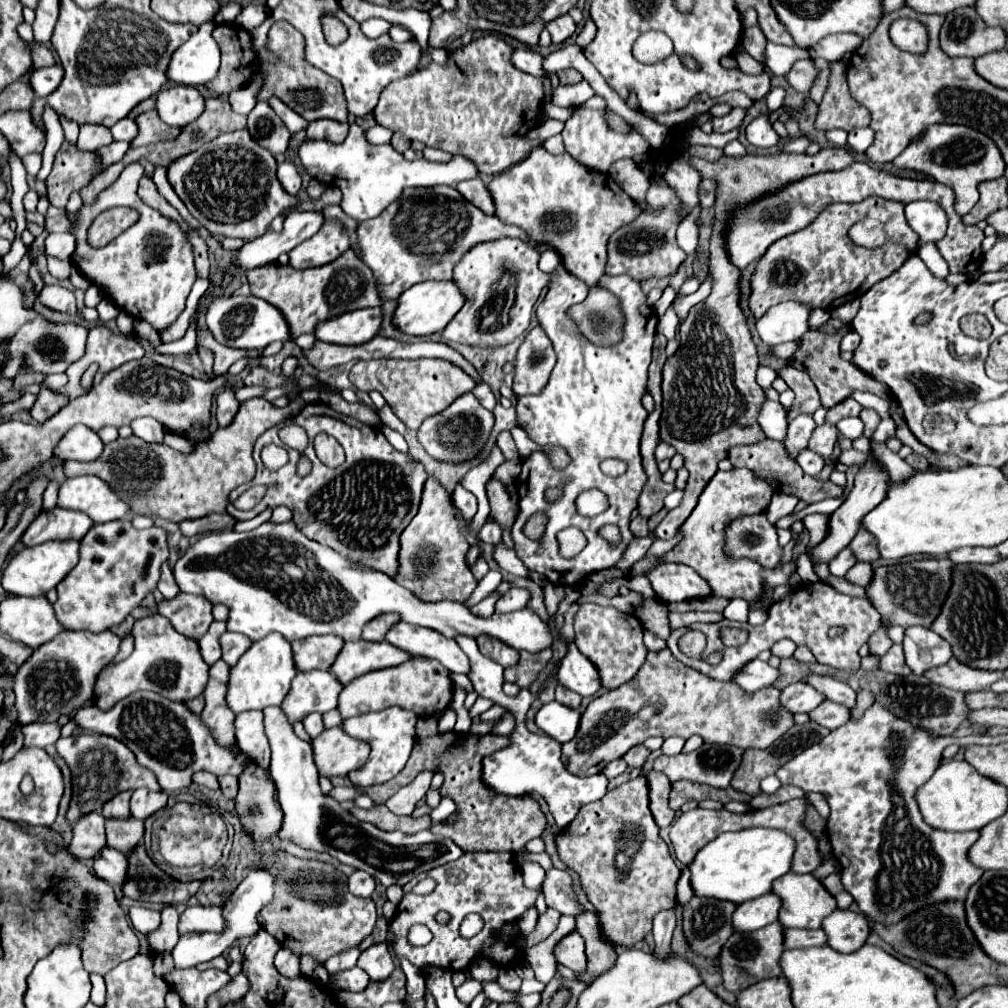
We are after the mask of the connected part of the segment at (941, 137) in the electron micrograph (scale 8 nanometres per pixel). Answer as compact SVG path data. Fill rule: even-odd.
M931 124L923 136L917 136L893 162L895 168L917 170L939 184L947 184L955 192L955 212L965 216L977 202L977 186L1005 174L1005 164L995 142L983 132L963 124Z

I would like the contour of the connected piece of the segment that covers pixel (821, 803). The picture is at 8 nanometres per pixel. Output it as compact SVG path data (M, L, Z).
M807 794L807 798L809 798L811 804L815 806L815 810L817 810L823 818L827 818L827 814L829 814L829 804L827 804L827 800L825 800L821 794Z

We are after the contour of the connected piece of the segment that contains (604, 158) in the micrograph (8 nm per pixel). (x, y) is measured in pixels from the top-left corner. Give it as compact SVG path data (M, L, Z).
M579 110L575 112L561 132L565 150L579 163L602 172L602 168L610 167L618 158L632 158L636 154L647 154L649 148L643 146L643 138L633 130L631 134L617 134L605 126L601 110Z

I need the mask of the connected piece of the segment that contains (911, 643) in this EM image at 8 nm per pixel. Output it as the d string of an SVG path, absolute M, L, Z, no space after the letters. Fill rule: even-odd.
M911 626L905 630L903 650L907 666L913 670L913 674L923 674L929 668L941 666L953 656L947 640L923 626Z

